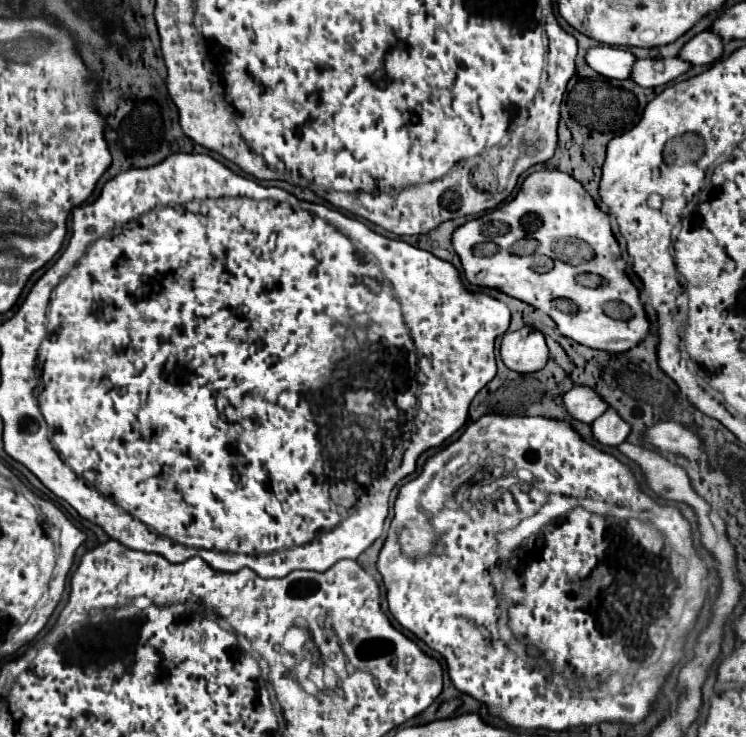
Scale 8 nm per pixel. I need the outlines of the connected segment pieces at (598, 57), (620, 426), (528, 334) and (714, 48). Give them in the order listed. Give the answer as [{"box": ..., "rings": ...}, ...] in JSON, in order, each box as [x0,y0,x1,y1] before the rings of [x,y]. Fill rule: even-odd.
[{"box":[586,46,634,80],"rings":[[[594,46],[586,52],[586,64],[608,80],[624,80],[632,72],[634,64],[632,52],[612,48],[612,46]]]},{"box":[592,408,630,446],"rings":[[[608,408],[592,424],[592,438],[596,442],[600,442],[602,446],[618,446],[626,440],[628,434],[630,434],[628,424],[624,424],[624,420],[620,420],[620,416],[616,416],[616,412],[612,412],[612,408]]]},{"box":[500,326,548,374],"rings":[[[524,326],[516,332],[504,334],[500,356],[510,370],[532,374],[544,368],[544,364],[548,362],[548,346],[538,330]]]},{"box":[678,32,724,66],"rings":[[[700,32],[696,34],[690,42],[686,42],[682,46],[682,50],[678,52],[678,58],[692,64],[692,66],[704,66],[704,64],[712,64],[716,58],[720,58],[724,44],[716,34],[712,32]]]}]

